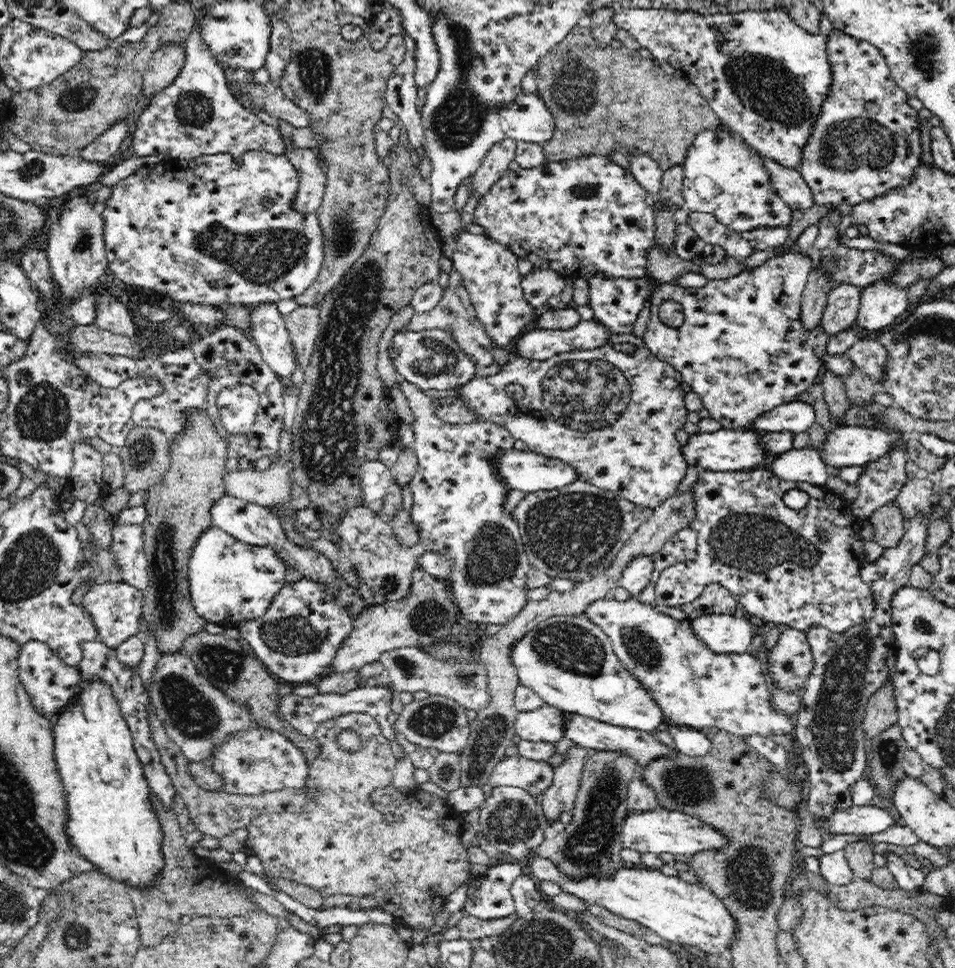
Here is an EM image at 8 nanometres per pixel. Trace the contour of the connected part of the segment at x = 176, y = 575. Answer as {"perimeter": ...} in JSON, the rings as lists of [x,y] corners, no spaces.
{"perimeter":[[[204,412],[191,418],[186,432],[177,441],[171,441],[171,449],[171,469],[162,482],[147,490],[147,518],[142,524],[149,584],[141,600],[143,623],[156,640],[160,655],[183,652],[185,638],[205,631],[208,624],[207,618],[202,618],[195,609],[187,576],[192,549],[213,525],[211,510],[225,495],[222,474],[227,470],[228,445],[216,434]]]}

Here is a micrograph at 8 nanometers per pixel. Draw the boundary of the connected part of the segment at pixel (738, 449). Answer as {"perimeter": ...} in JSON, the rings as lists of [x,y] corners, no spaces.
{"perimeter":[[[722,427],[716,432],[698,432],[690,436],[683,450],[686,461],[701,471],[748,471],[764,464],[764,460],[772,456],[772,451],[768,451],[766,442],[763,442],[763,432],[748,427],[734,430]]]}

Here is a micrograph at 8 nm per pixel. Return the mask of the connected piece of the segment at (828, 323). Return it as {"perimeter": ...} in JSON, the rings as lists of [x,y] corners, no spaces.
{"perimeter":[[[840,285],[828,292],[827,304],[821,319],[824,333],[836,336],[855,327],[861,299],[861,288]]]}

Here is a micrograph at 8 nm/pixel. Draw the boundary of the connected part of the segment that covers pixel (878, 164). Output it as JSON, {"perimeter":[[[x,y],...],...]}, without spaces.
{"perimeter":[[[840,31],[831,34],[827,44],[831,59],[833,83],[831,96],[824,101],[822,114],[815,124],[810,142],[804,153],[799,174],[812,188],[816,207],[846,203],[878,201],[890,192],[907,189],[920,176],[922,142],[917,111],[908,104],[909,94],[893,79],[885,56],[871,42],[849,37]]]}

